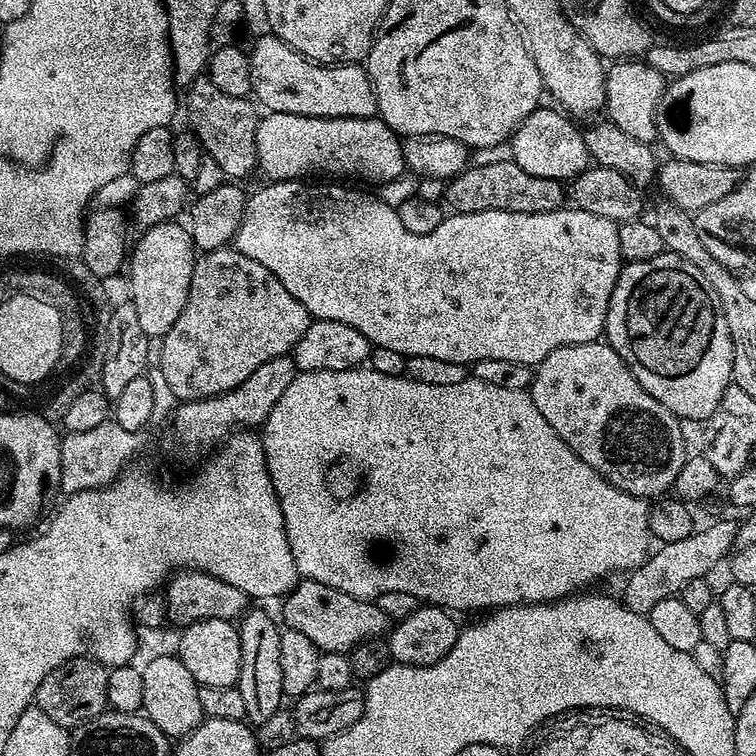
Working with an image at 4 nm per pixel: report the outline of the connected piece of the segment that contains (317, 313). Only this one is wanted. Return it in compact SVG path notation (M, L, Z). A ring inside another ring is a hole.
M274 180L265 183L265 188L260 188L256 193L248 196L248 201L244 207L242 214L242 222L236 231L236 239L234 247L236 251L246 254L246 258L254 258L254 262L262 262L262 266L266 266L266 270L270 270L270 274L274 274L274 278L278 278L278 282L282 282L282 286L286 286L286 290L290 290L290 294L294 294L294 298L298 298L298 302L302 302L302 306L306 306L306 310L310 315L318 320L333 320L334 322L346 322L346 326L354 326L354 330L362 330L362 334L366 334L366 338L377 348L385 348L386 350L398 350L398 354L403 356L417 356L418 354L427 354L429 358L442 358L442 362L458 362L465 366L477 364L482 358L502 358L509 362L522 362L523 364L538 365L542 362L542 358L546 358L546 354L550 354L550 350L558 350L558 346L570 346L571 344L585 344L591 340L599 341L604 336L604 323L606 322L606 314L610 298L614 292L614 286L620 277L620 269L622 261L620 258L620 250L618 248L618 230L620 224L610 218L601 218L599 214L586 214L586 210L578 210L571 206L561 206L555 208L553 212L543 212L542 214L514 214L506 210L482 210L481 212L458 212L448 214L443 217L441 224L436 230L430 234L410 234L406 227L402 226L401 219L398 218L395 207L390 203L387 204L380 196L375 196L375 191L365 190L360 186L349 186L344 182L305 182L304 180Z

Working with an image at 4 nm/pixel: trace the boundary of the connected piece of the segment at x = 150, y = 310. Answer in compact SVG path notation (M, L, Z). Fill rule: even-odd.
M167 220L145 228L139 235L140 241L137 244L135 241L130 252L130 268L132 264L130 302L134 306L134 310L138 310L138 322L142 326L142 330L146 330L148 337L163 338L170 330L170 326L174 326L174 322L178 322L178 314L182 314L182 306L186 306L186 298L190 294L190 278L194 274L198 249L192 243L192 236L187 227L176 220Z

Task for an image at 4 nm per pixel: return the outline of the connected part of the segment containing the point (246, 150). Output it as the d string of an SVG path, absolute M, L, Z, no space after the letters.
M207 75L199 76L192 84L187 85L186 92L188 120L193 124L189 125L200 139L207 156L214 158L214 162L222 166L225 177L233 181L243 181L243 176L255 173L257 105L248 98L230 98L230 94L222 94L222 90L218 90L218 86L214 86L214 82L210 82Z

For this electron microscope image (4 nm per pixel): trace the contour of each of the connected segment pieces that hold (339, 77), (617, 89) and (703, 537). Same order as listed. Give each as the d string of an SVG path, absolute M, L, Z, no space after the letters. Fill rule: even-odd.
M271 34L258 37L256 45L250 48L250 55L252 96L261 105L264 103L268 112L326 118L366 118L377 115L372 80L360 64L318 64Z
M624 58L607 65L604 85L607 119L611 120L614 126L618 126L618 130L630 134L630 138L638 138L638 142L643 144L652 144L658 136L656 114L660 110L660 100L664 97L666 87L664 73L654 70L654 66L650 66L643 59Z
M716 520L708 524L704 529L694 530L682 542L670 542L660 544L659 547L649 555L648 559L638 568L631 569L628 581L624 584L624 596L622 602L630 610L634 610L639 616L647 616L650 610L662 598L675 596L686 586L686 582L694 582L694 578L705 578L708 571L727 557L733 551L736 542L736 530L738 524L732 520Z

